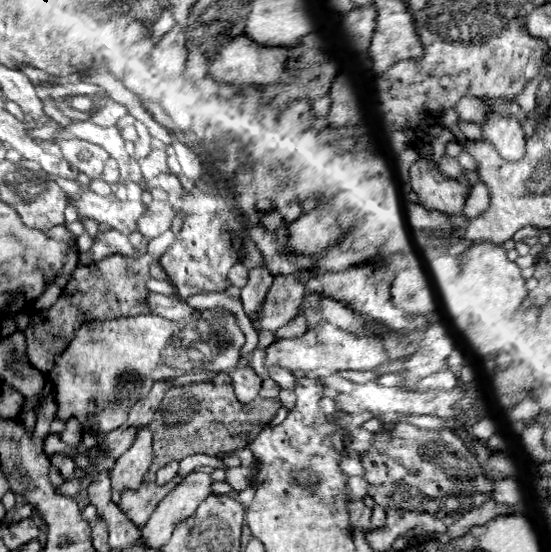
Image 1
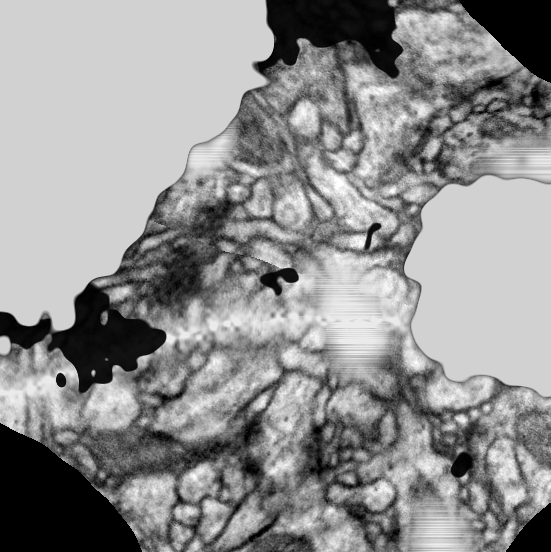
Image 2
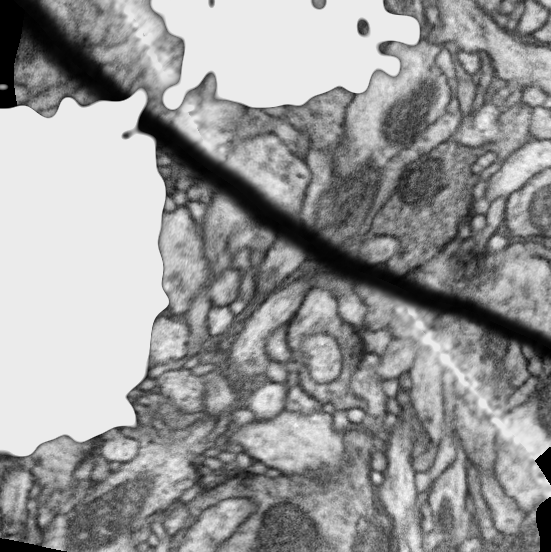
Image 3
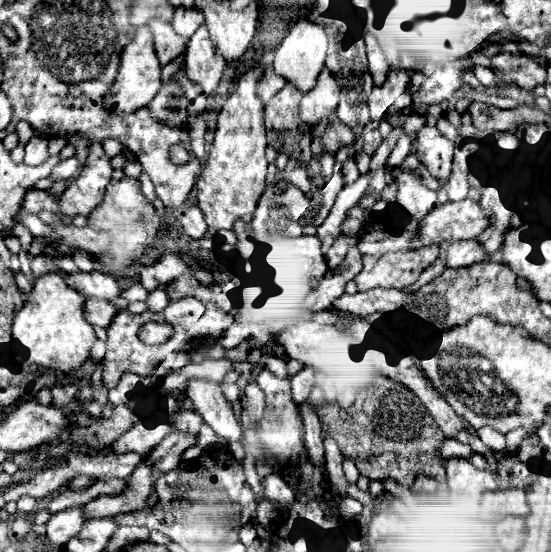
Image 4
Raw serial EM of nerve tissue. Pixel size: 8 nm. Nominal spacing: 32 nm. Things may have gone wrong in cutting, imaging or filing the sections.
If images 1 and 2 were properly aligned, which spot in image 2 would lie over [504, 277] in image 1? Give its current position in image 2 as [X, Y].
[460, 395]

